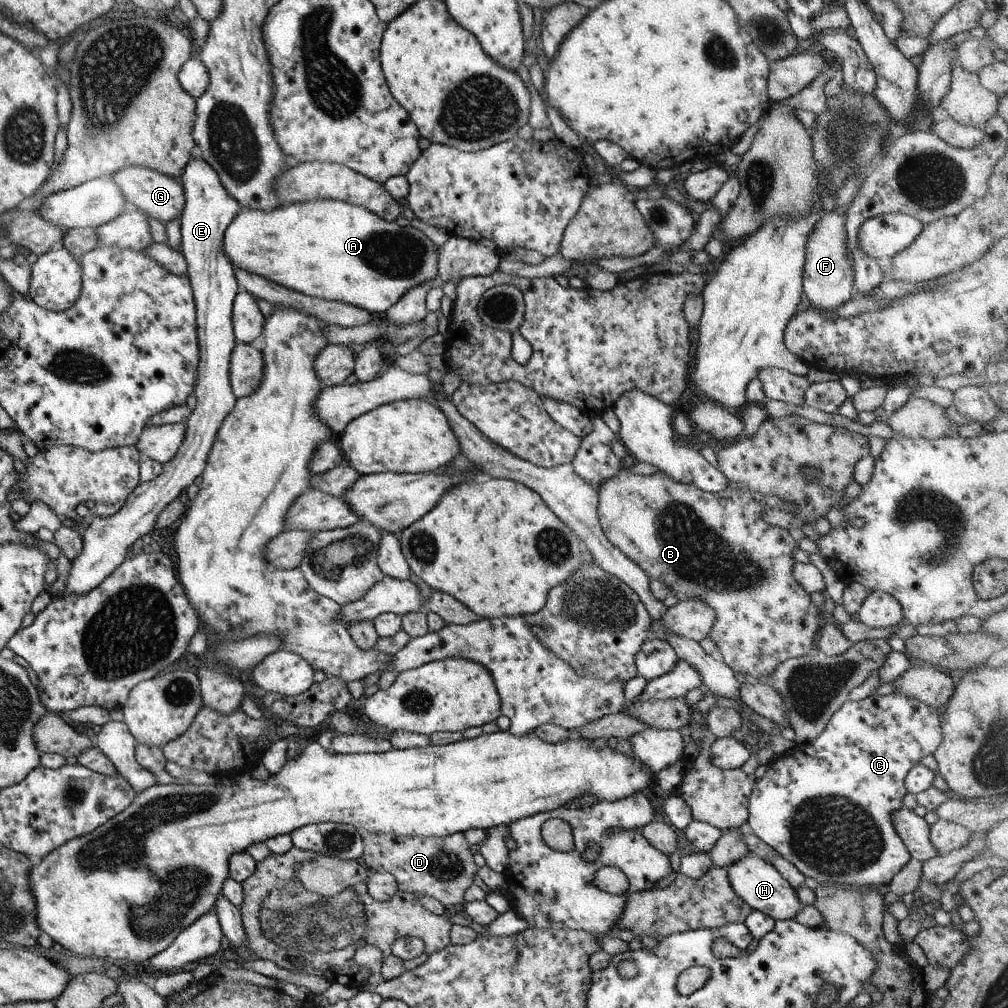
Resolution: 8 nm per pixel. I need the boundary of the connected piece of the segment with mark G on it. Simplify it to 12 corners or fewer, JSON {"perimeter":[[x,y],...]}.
{"perimeter":[[141,165],[111,174],[129,208],[164,224],[184,203],[179,178]]}

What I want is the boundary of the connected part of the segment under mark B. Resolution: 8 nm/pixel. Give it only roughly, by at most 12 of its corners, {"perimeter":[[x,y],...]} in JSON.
{"perimeter":[[659,472],[598,487],[605,538],[744,676],[814,649],[777,496]]}

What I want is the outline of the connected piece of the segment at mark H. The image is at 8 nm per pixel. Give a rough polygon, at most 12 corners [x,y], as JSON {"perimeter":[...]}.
{"perimeter":[[747,854],[724,869],[733,892],[776,921],[801,909],[771,863]]}

